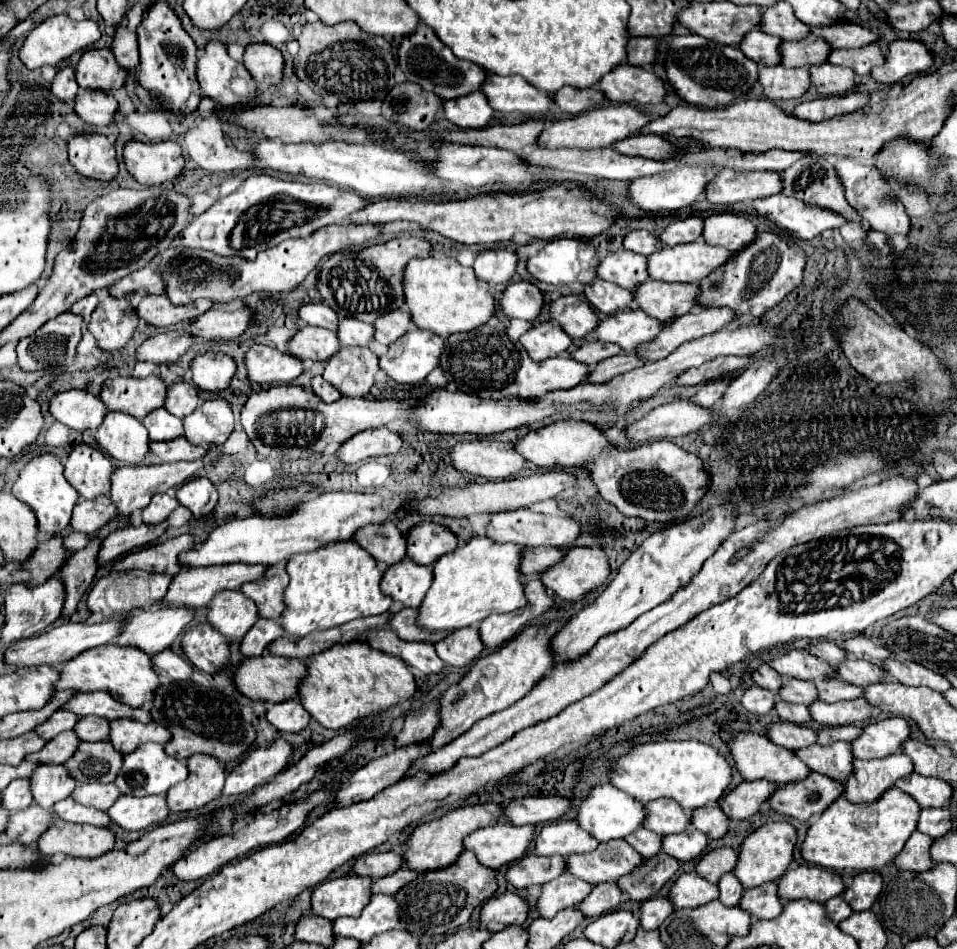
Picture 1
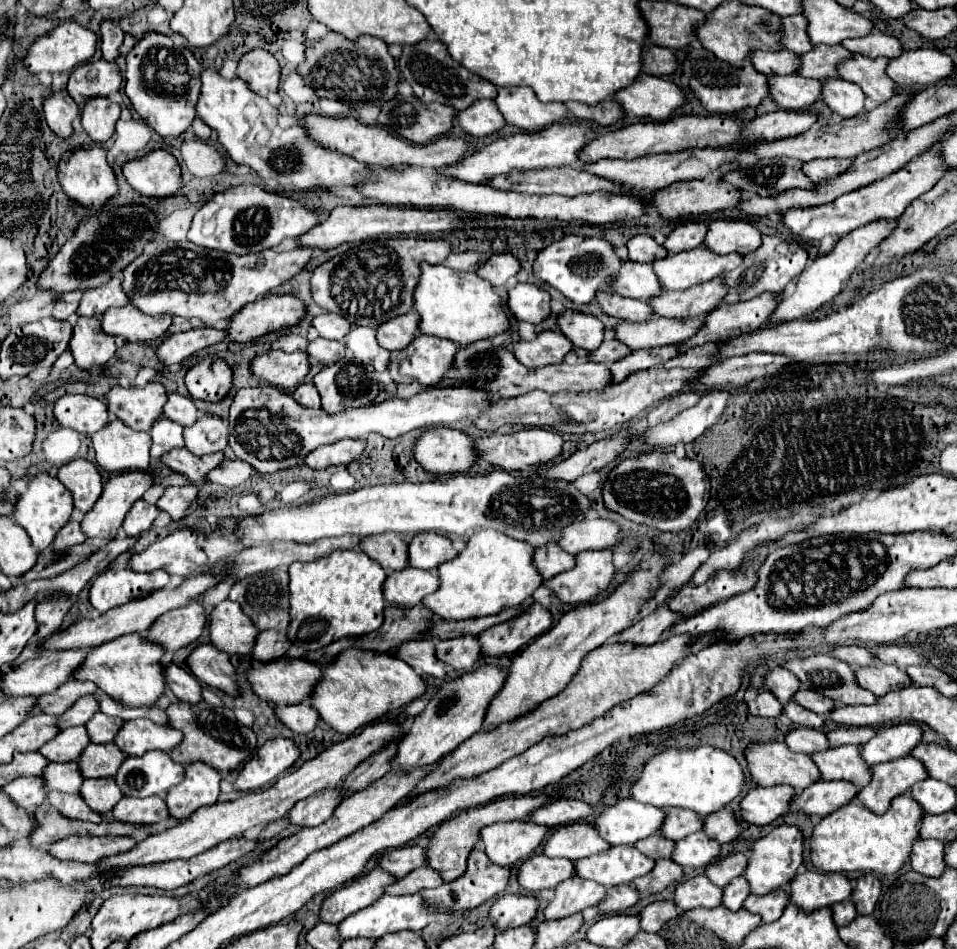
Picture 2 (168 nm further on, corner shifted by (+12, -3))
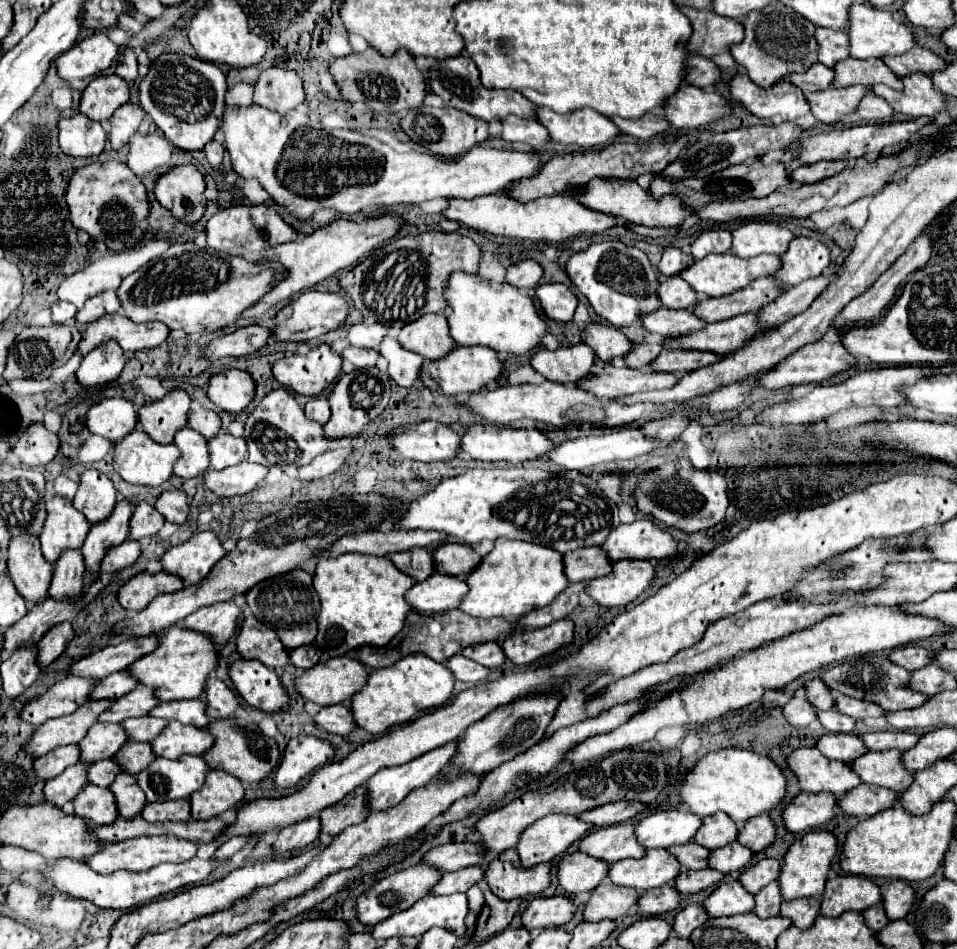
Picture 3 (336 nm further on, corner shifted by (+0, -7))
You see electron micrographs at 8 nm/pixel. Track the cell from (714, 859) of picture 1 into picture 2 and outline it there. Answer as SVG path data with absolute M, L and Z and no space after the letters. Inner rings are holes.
M732 853L728 857L722 857L714 863L710 863L704 869L704 875L718 887L724 887L726 883L730 883L730 879L740 877L742 871L746 867L746 857L742 853Z

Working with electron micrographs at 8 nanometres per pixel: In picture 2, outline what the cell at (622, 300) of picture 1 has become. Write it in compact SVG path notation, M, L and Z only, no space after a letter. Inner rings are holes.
M606 291L596 293L596 303L606 315L612 315L616 319L642 321L642 319L648 319L648 315L652 313L650 305L646 301L626 299L626 297L614 295L614 293L606 293Z

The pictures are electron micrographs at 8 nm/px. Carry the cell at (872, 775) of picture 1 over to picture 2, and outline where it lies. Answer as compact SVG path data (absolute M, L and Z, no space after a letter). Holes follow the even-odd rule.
M912 755L878 763L870 767L870 775L870 783L858 791L856 799L876 815L882 815L894 797L910 791L912 783L928 777L922 763Z

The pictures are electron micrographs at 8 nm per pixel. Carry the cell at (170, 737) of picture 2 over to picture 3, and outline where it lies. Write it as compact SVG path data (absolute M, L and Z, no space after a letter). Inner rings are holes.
M170 721L166 731L150 743L158 757L180 759L182 755L204 755L214 745L214 737L208 729Z

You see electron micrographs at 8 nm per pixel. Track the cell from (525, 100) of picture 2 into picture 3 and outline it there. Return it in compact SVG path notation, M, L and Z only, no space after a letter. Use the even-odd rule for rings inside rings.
M538 107L538 121L548 127L550 137L574 149L604 149L622 131L614 121L598 115L596 111L578 111L578 115L558 115L546 107Z

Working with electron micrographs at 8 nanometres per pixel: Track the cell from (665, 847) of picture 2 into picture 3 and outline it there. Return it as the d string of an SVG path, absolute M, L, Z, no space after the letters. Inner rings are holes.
M686 843L682 847L668 847L672 855L678 857L682 867L686 869L706 869L708 867L708 857L710 849L698 845L698 843Z

